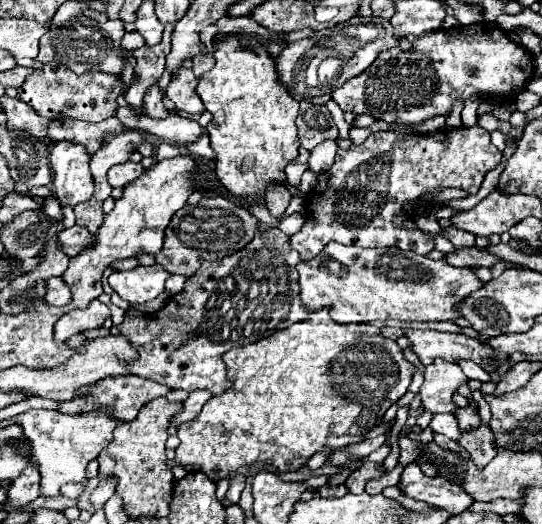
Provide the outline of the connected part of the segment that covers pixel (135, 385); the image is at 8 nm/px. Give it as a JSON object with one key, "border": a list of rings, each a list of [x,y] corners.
{"border":[[[115,376],[115,378],[109,378],[109,380],[101,380],[101,384],[93,384],[93,388],[85,388],[85,392],[81,392],[81,396],[75,396],[69,402],[61,402],[59,412],[77,414],[77,412],[89,412],[89,410],[109,410],[119,420],[129,422],[129,420],[133,420],[139,414],[139,410],[147,402],[151,402],[157,396],[165,396],[169,390],[171,390],[169,386],[153,382],[153,380],[147,380],[147,378],[139,378],[139,376]]]}

